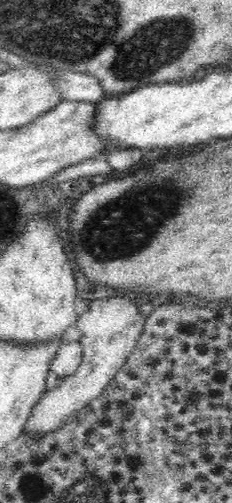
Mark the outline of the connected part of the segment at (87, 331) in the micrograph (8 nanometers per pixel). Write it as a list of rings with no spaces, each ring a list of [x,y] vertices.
[[[123,296],[89,301],[88,311],[78,316],[76,322],[83,351],[82,363],[71,376],[59,378],[59,383],[55,388],[45,390],[43,397],[32,408],[22,432],[28,436],[49,434],[61,428],[69,418],[73,418],[91,400],[95,400],[121,370],[123,363],[139,340],[139,335],[143,332],[145,321],[146,316],[141,315],[139,304]]]

